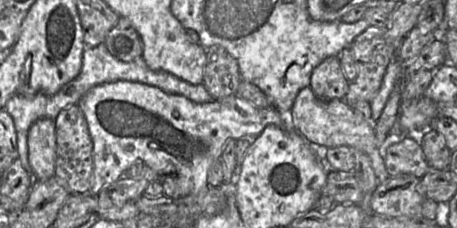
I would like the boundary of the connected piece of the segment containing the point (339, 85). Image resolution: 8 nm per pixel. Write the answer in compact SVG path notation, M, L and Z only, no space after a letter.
M338 56L326 58L312 71L310 87L319 99L345 100L349 84Z

